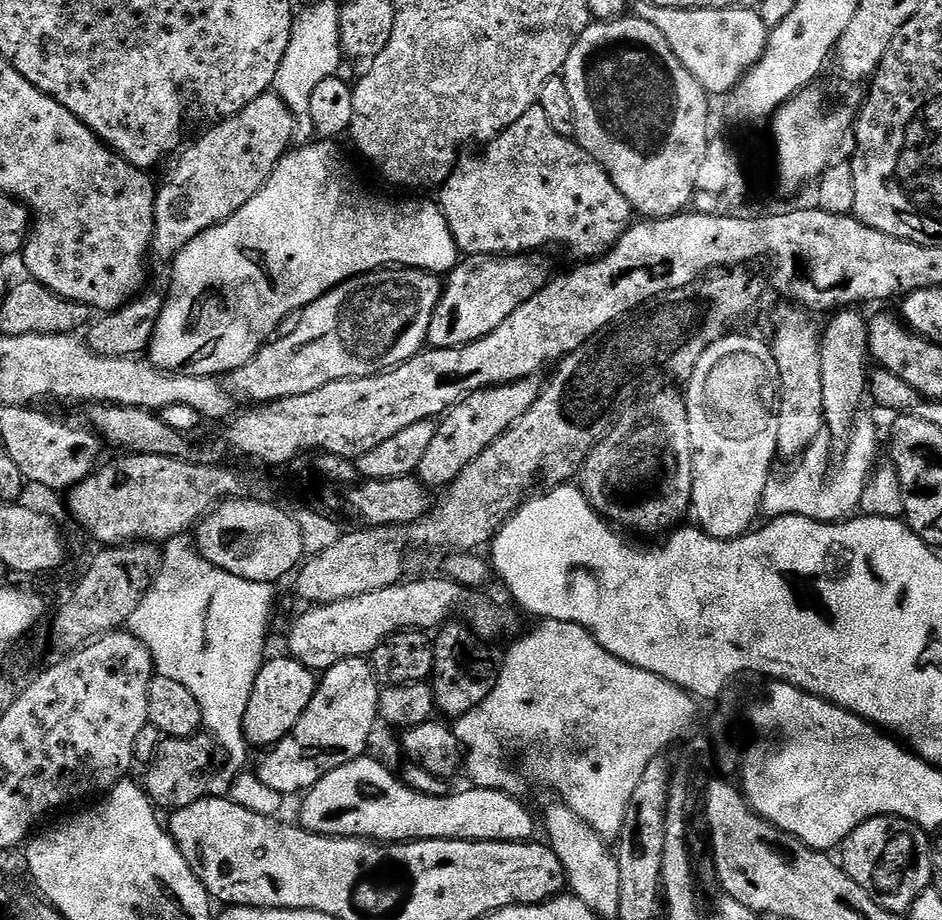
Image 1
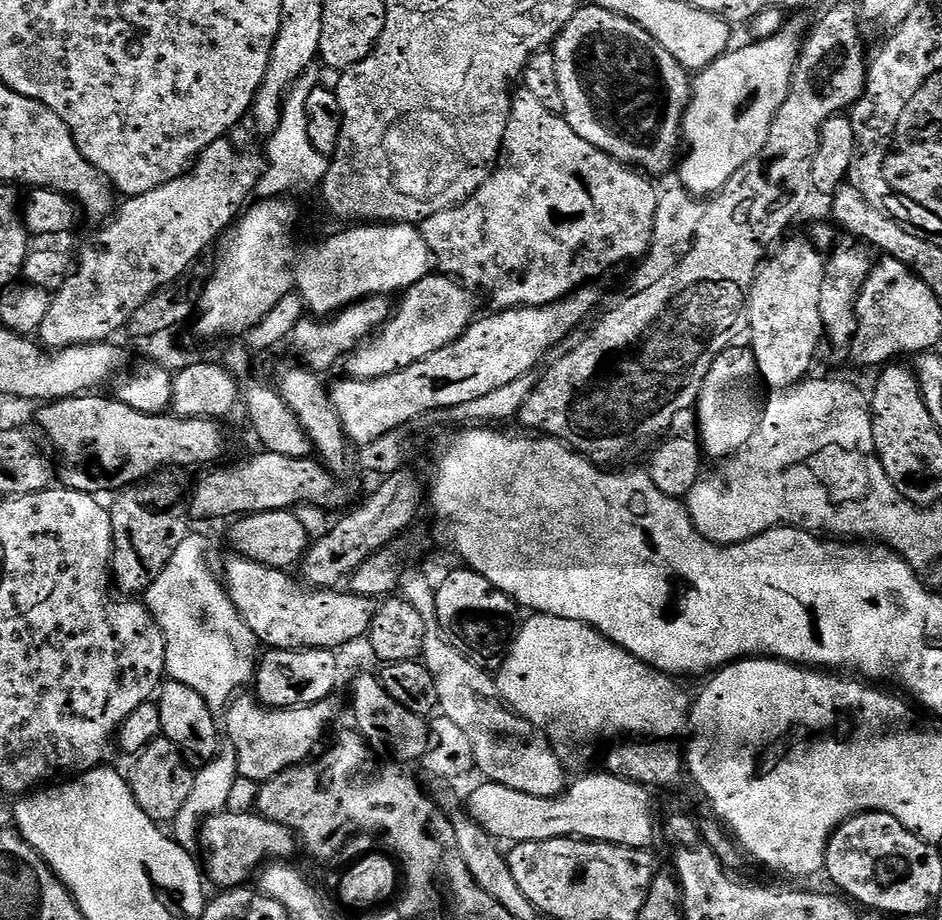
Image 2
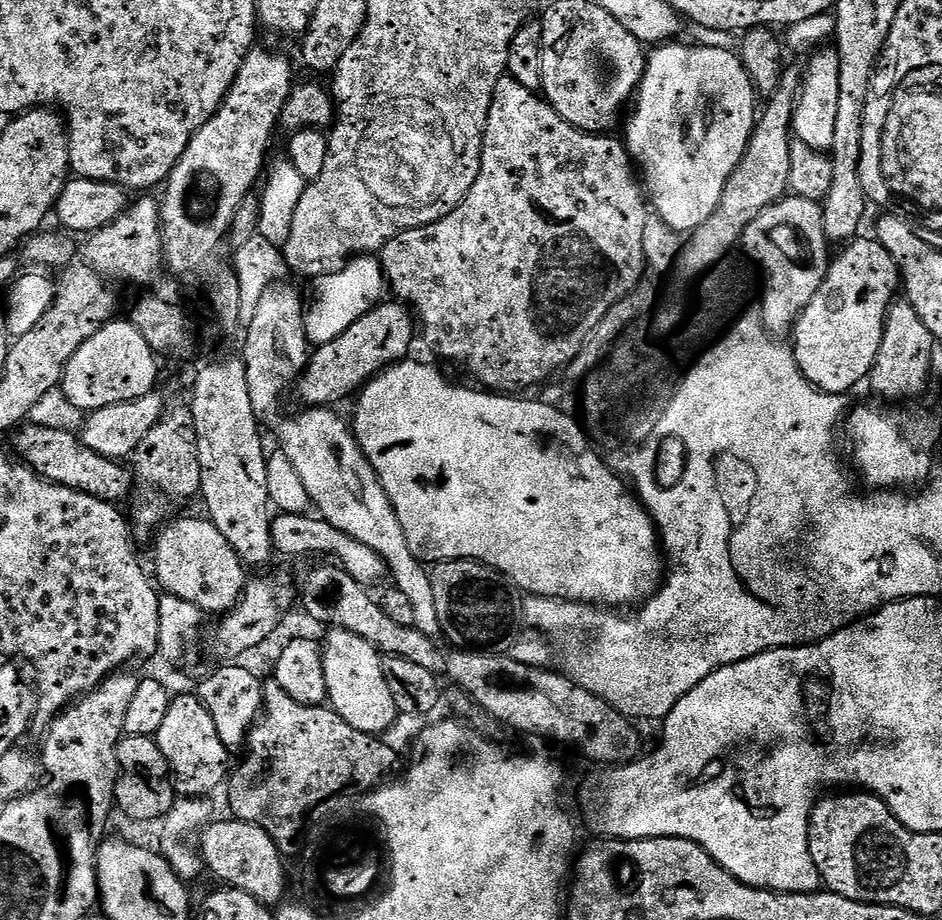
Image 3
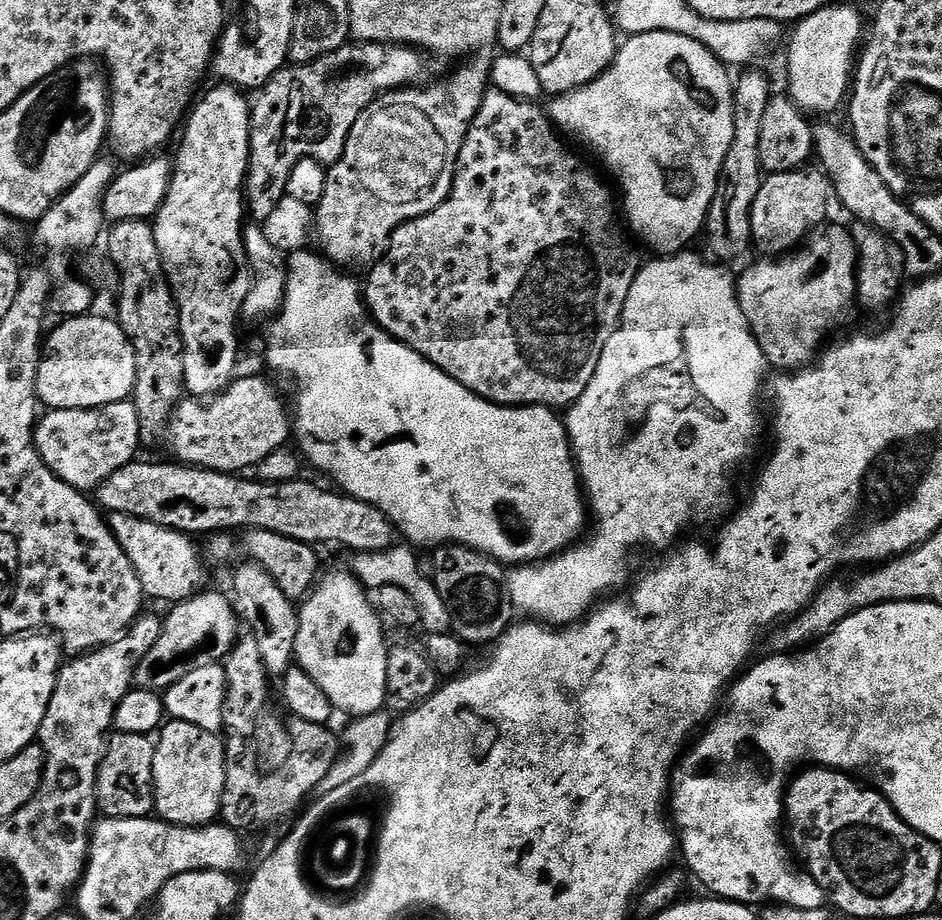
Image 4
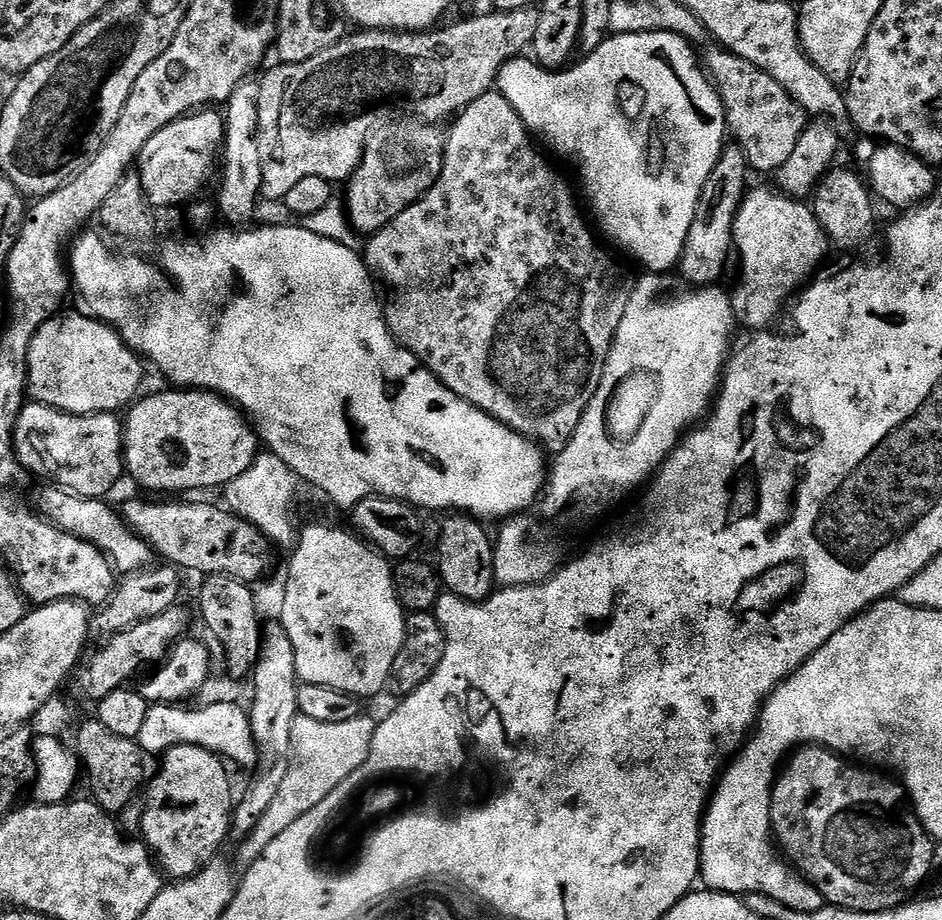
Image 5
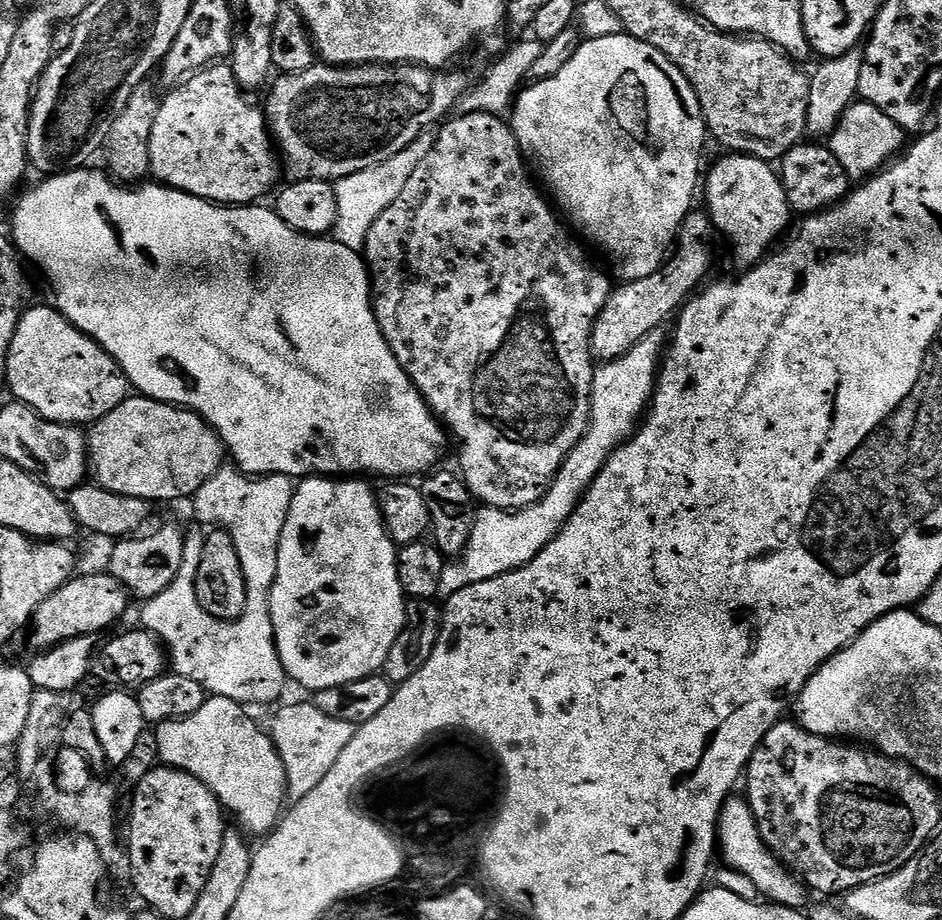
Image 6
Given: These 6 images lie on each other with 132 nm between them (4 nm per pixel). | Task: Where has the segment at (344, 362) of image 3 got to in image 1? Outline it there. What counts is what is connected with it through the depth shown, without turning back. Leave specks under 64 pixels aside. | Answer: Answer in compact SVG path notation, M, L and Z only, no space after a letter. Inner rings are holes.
M547 255L469 256L457 263L447 273L444 292L430 322L428 344L433 348L461 348L498 330L522 302L530 302L538 290L547 286L550 273L544 256Z

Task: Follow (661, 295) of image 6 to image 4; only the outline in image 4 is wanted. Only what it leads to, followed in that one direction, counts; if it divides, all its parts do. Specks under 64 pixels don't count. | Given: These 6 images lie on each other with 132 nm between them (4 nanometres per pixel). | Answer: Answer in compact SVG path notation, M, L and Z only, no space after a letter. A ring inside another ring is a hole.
M745 71L741 80L734 84L734 142L730 142L730 154L720 171L720 181L712 199L706 221L708 248L717 261L729 262L747 250L752 238L752 207L758 198L762 169L760 166L760 139L762 138L762 118L766 106L770 106L774 89L760 72Z

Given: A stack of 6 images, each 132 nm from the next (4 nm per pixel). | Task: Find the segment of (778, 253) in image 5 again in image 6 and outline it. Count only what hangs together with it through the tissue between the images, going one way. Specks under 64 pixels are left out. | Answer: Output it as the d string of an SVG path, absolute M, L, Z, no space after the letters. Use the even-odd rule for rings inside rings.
M724 154L709 172L707 169L706 179L702 184L702 200L703 196L708 203L706 211L712 219L713 229L728 239L729 250L736 255L737 262L744 270L765 259L777 243L775 240L784 231L789 231L794 220L779 171L769 161L753 156Z

